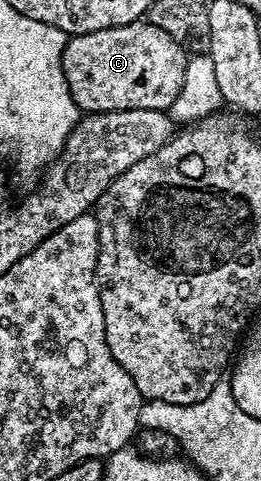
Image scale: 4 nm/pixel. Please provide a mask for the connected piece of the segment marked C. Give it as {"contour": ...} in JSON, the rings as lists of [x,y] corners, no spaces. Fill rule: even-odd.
{"contour":[[[137,21],[122,27],[71,36],[68,44],[64,46],[60,60],[72,100],[81,112],[99,113],[130,109],[167,112],[184,84],[184,70],[189,56],[185,48],[181,47],[178,41],[174,41],[168,33],[162,33],[162,29],[158,29],[150,22]]]}

